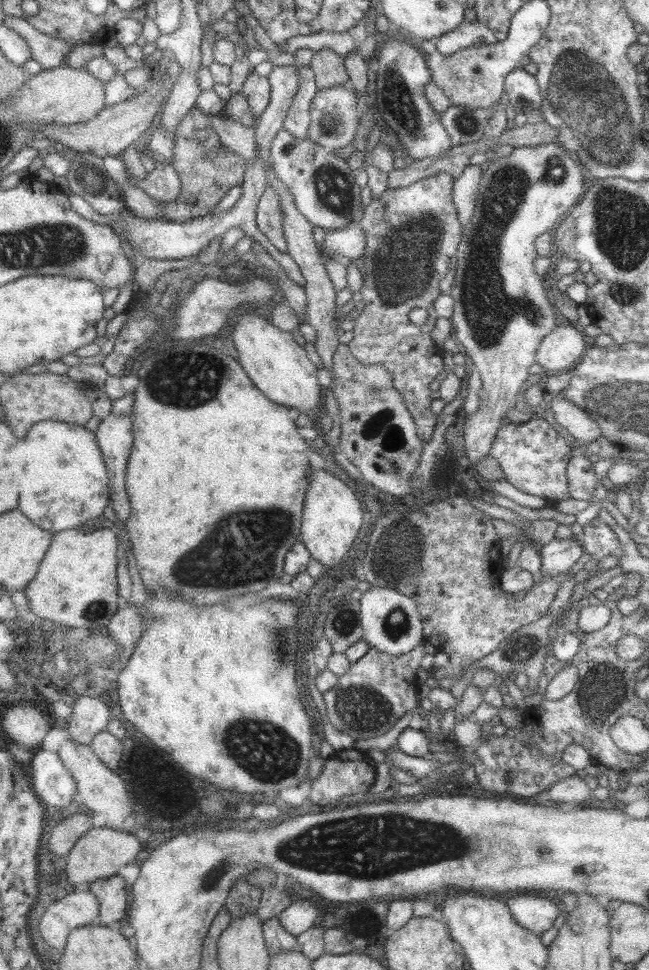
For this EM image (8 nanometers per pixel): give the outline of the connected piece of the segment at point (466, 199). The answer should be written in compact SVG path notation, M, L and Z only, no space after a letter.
M468 164L462 170L462 174L455 178L453 182L453 203L458 219L460 219L460 228L466 227L468 221L474 213L476 205L476 195L482 178L483 165Z

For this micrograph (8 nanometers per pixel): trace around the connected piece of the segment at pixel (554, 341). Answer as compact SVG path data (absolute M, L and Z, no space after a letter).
M555 325L550 334L540 341L535 362L548 376L565 370L572 371L587 350L584 335L577 325Z

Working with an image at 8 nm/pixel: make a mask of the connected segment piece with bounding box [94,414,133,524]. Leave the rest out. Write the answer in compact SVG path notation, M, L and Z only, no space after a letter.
M110 414L100 422L94 433L100 455L106 463L110 478L110 499L118 520L124 524L130 517L130 504L125 488L128 458L133 447L131 432L132 414L114 416Z

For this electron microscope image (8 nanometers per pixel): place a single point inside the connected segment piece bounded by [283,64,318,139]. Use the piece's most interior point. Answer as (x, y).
(297, 121)

